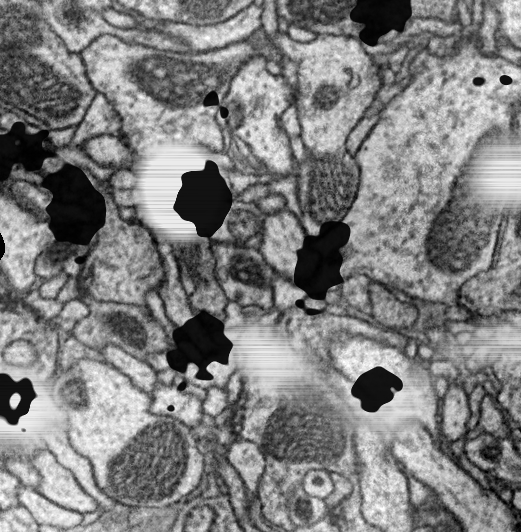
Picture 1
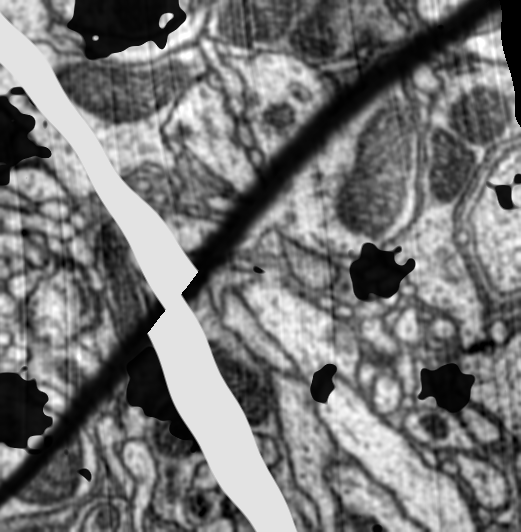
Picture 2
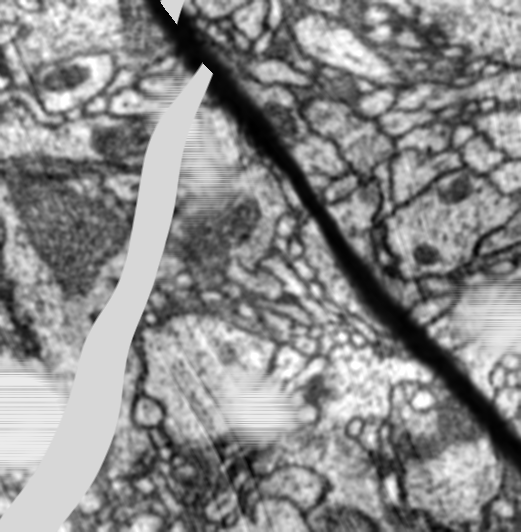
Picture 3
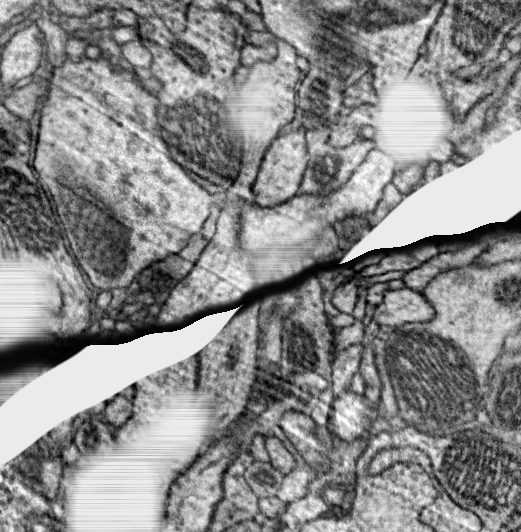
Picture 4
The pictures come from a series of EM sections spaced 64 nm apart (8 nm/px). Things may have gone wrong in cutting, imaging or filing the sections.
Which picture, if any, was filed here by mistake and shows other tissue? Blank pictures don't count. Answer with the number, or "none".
3

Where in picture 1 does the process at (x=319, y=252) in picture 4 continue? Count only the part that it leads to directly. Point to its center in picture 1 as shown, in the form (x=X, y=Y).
(x=242, y=273)

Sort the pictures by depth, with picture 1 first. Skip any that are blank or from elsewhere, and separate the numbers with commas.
1, 2, 4

